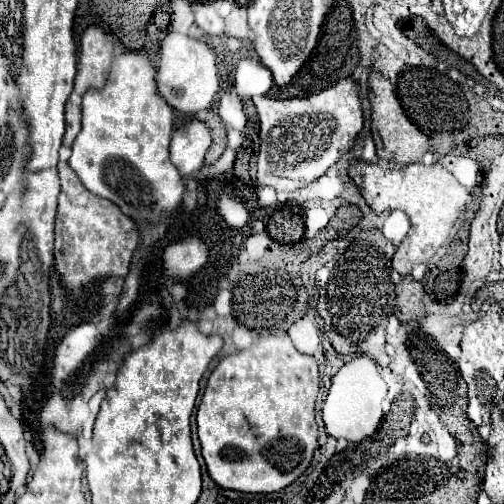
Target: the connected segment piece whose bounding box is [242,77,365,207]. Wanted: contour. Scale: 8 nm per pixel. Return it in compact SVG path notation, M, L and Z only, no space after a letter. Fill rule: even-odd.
M345 77L337 85L303 99L269 99L267 95L263 95L263 97L253 97L251 101L255 105L257 116L247 118L248 122L242 134L257 134L259 205L283 207L287 203L299 203L299 191L309 187L323 173L327 173L327 169L335 165L351 149L365 121L359 99L359 85L351 77ZM275 129L285 131L287 135L275 135ZM259 135L273 135L273 137L260 139Z

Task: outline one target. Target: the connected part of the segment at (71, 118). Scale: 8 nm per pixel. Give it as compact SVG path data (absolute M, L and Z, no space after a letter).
M69 101L65 105L65 135L63 135L63 145L65 147L71 147L79 129L81 129L81 107L73 105Z

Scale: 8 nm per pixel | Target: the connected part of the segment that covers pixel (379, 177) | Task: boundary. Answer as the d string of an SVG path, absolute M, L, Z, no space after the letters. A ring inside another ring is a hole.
M359 161L349 167L349 177L357 183L361 195L375 213L381 213L383 209L401 209L411 219L411 231L407 239L397 247L393 257L393 269L401 277L411 275L411 269L415 265L429 261L437 253L437 249L449 239L455 223L459 222L459 227L462 229L469 228L468 211L466 210L465 215L463 209L467 191L449 171L443 171L443 167L423 165L423 163L415 163L407 167L395 167L395 165L385 167L379 163L371 165Z

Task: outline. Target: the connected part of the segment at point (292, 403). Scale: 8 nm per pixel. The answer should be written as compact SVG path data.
M261 335L253 347L227 355L211 373L199 411L197 435L201 441L201 455L205 459L211 479L221 489L243 493L275 493L291 485L313 461L317 447L315 399L319 393L317 361L299 353L287 335Z

